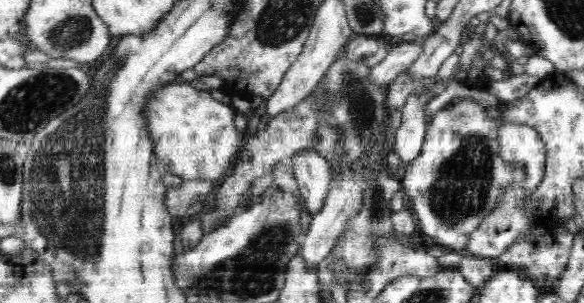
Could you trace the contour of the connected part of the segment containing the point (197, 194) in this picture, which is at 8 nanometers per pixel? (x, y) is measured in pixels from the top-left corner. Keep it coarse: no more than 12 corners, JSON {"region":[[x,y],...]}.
{"region":[[184,180],[169,188],[166,208],[186,218],[195,202],[203,202],[215,181]]}

